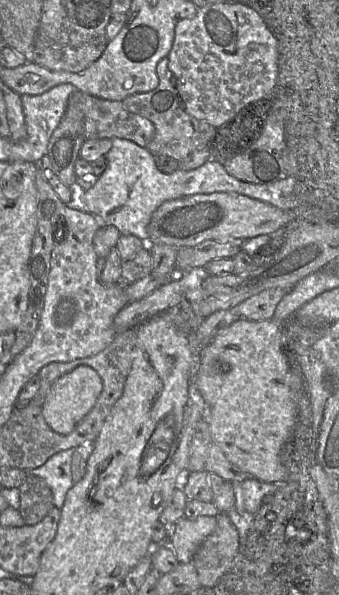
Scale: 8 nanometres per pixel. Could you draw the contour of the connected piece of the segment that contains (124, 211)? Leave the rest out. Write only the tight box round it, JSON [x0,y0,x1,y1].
[84,138,298,242]

